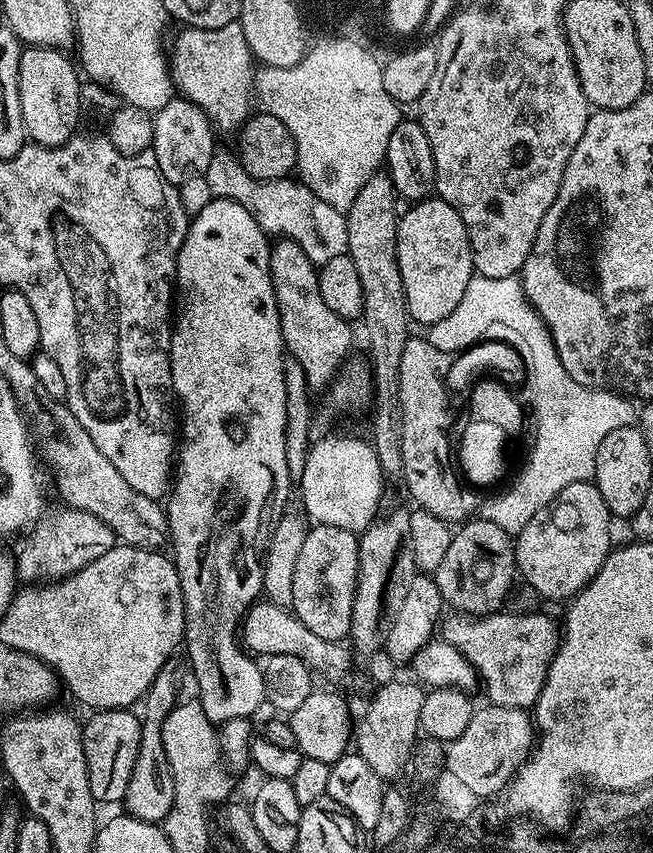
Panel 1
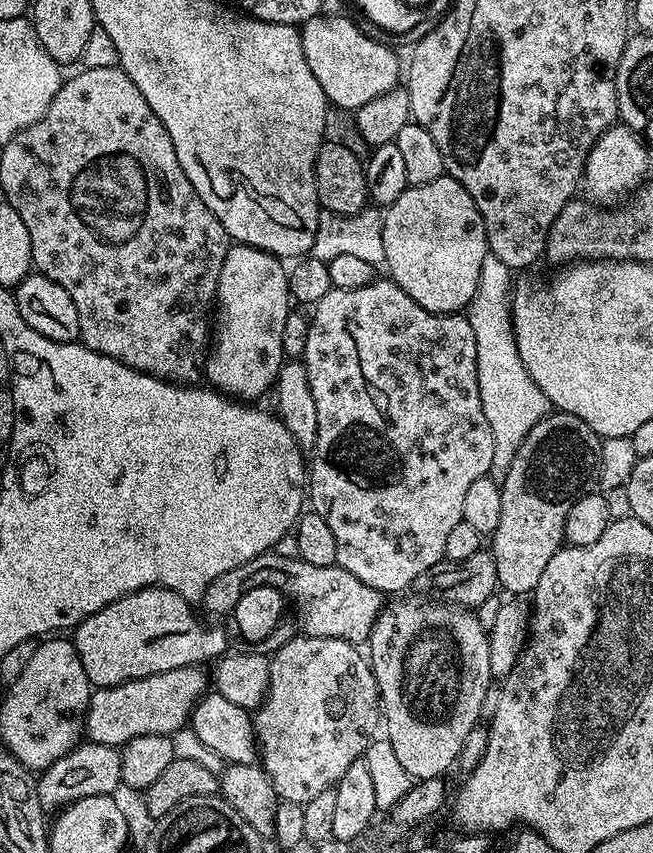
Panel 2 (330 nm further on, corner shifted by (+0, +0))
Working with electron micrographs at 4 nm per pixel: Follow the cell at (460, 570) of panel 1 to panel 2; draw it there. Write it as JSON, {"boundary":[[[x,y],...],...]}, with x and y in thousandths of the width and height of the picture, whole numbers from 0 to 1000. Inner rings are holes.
{"boundary":[[[841,482],[806,509],[799,523],[793,523],[787,542],[766,567],[769,579],[769,603],[763,606],[763,617],[750,626],[750,646],[757,654],[757,664],[763,668],[761,686],[778,694],[819,695],[824,678],[830,678],[830,668],[848,654],[851,646],[865,637],[864,618],[867,603],[873,603],[873,593],[887,581],[899,581],[914,571],[919,562],[919,522],[920,512],[914,511],[891,490],[871,483]]]}

